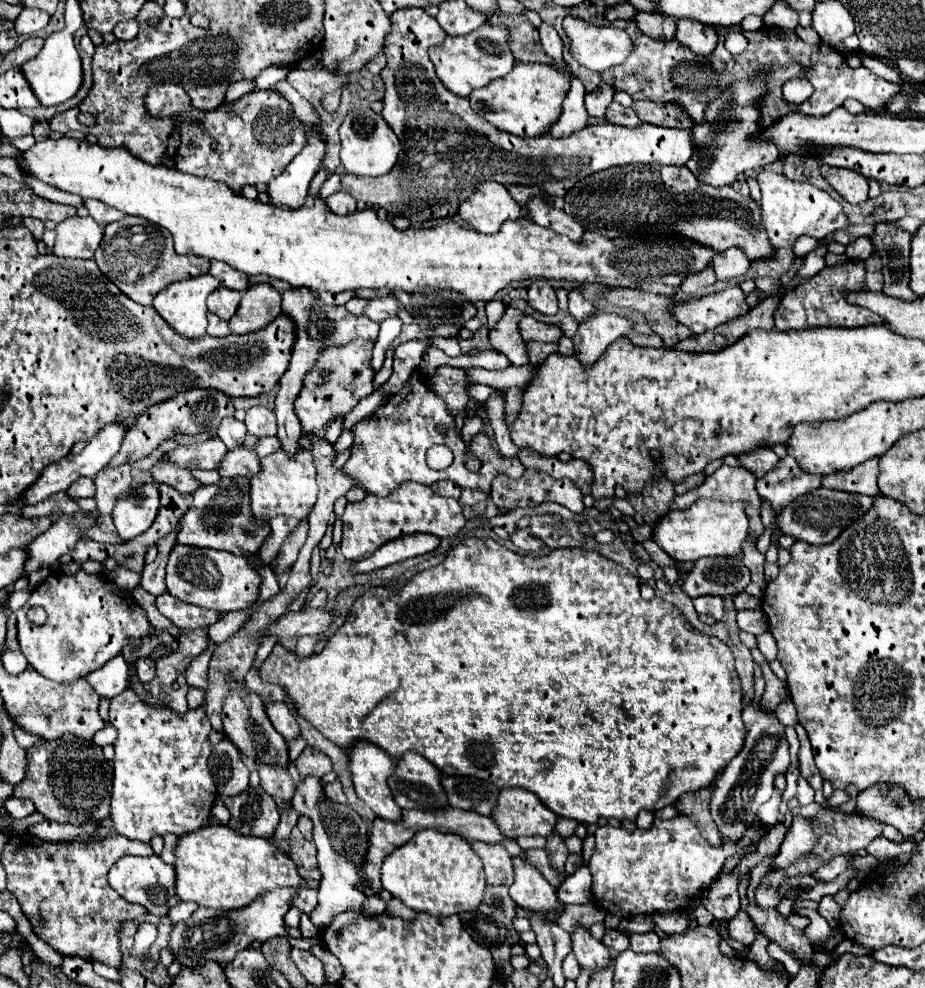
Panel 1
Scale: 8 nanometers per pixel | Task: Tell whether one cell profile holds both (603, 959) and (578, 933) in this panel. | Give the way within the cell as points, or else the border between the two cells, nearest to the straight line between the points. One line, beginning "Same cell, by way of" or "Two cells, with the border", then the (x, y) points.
Same cell, by way of (587, 940)

